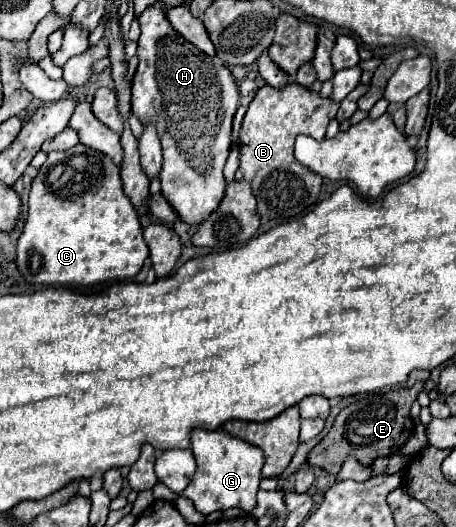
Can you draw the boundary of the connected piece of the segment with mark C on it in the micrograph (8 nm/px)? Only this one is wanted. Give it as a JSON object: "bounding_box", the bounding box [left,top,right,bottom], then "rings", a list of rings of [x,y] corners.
{"bounding_box":[17,144,149,286],"rings":[[[77,144],[65,152],[51,152],[39,168],[29,194],[29,216],[17,244],[17,268],[31,284],[95,286],[133,278],[149,256],[139,216],[123,192],[119,168],[101,152]]]}

